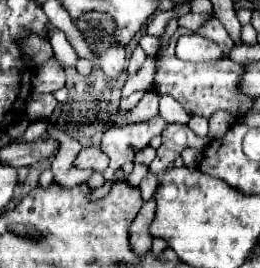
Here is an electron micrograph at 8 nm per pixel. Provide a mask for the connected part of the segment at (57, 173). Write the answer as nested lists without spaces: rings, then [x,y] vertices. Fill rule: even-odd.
[[[67,139],[61,143],[61,149],[51,163],[53,183],[59,183],[59,187],[73,187],[73,185],[81,185],[89,179],[91,173],[73,167],[73,161],[79,151],[81,151],[81,143],[75,139]]]

